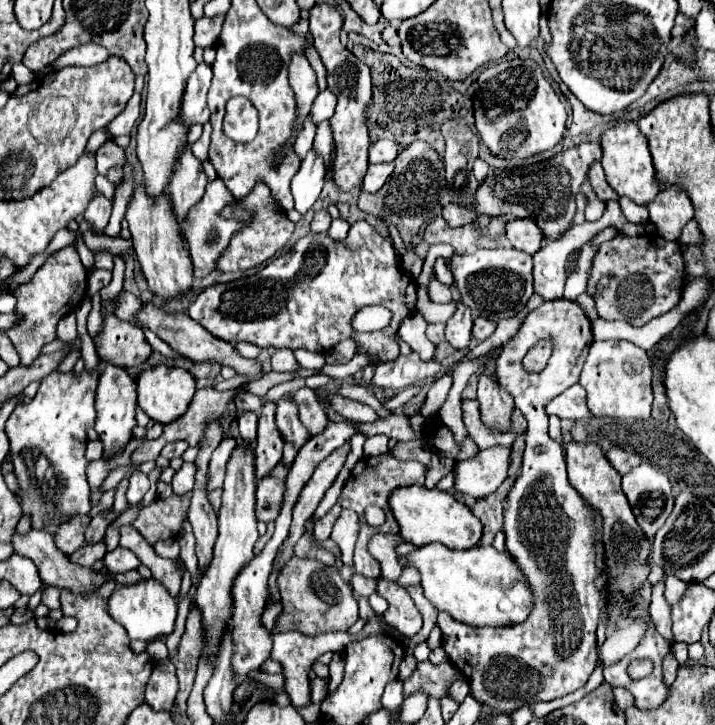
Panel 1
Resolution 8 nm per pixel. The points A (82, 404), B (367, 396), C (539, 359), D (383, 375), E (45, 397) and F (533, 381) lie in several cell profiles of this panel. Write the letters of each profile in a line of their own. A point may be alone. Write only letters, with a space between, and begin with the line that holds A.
A E
B
C
D
F

